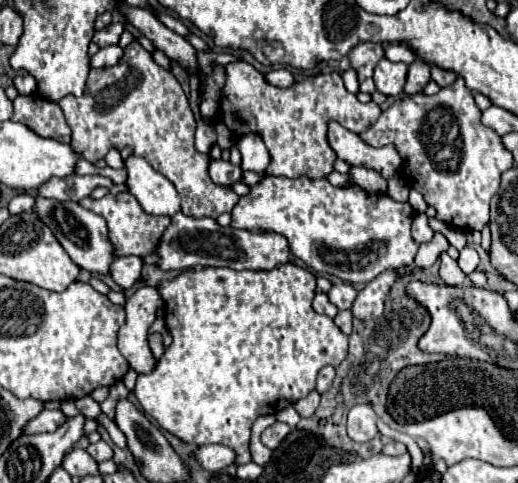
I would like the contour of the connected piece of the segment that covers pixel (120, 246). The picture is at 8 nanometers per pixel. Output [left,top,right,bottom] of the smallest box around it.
[79,191,171,257]

